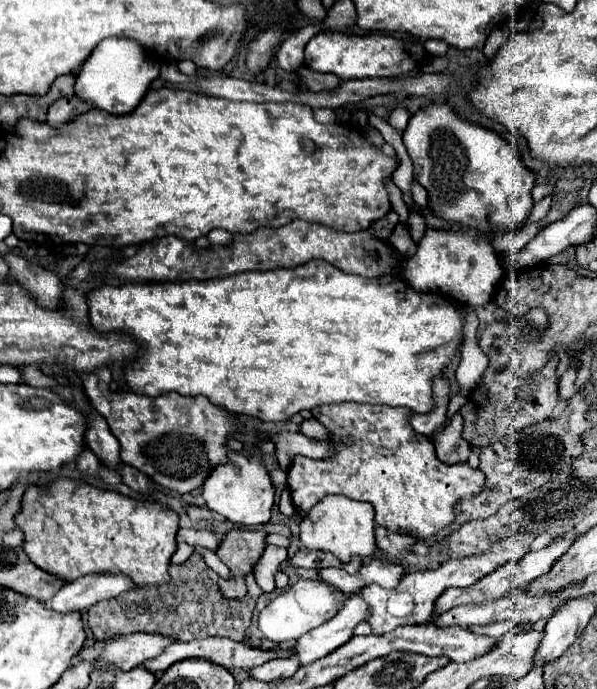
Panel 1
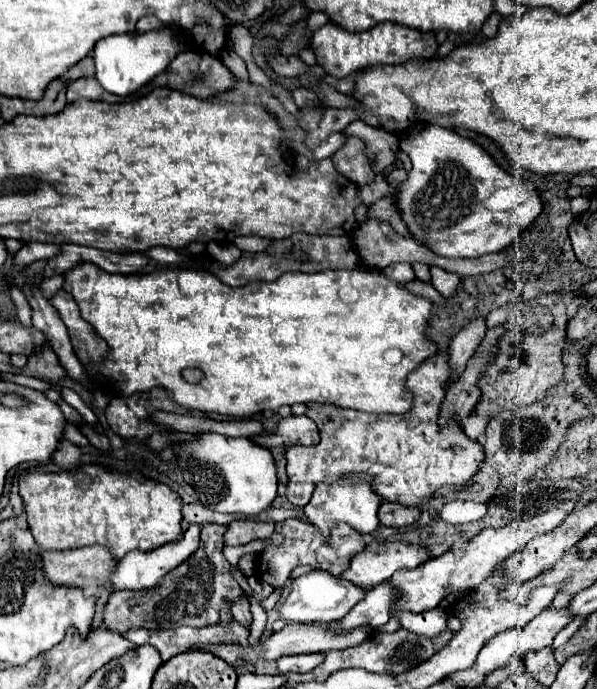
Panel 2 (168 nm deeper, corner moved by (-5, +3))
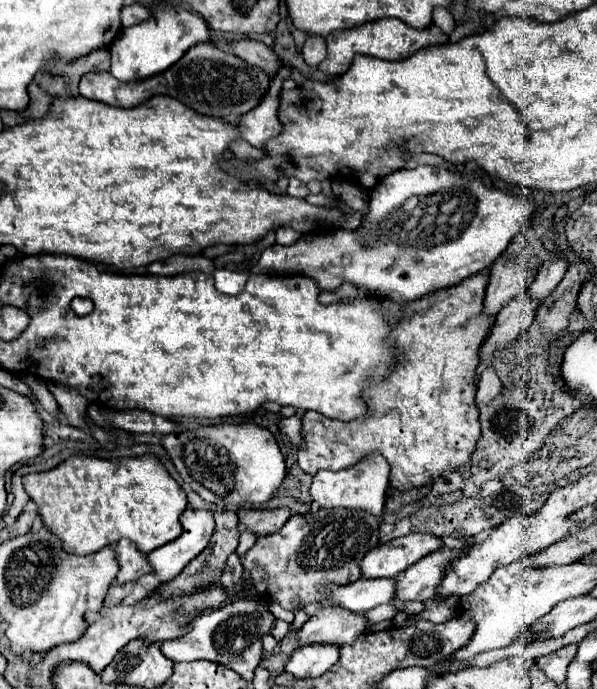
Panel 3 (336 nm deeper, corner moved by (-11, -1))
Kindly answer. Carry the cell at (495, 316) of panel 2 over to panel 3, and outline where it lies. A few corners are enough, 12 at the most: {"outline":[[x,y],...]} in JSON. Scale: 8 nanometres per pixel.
{"outline":[[564,256],[544,262],[528,288],[530,300],[544,304],[564,278]]}

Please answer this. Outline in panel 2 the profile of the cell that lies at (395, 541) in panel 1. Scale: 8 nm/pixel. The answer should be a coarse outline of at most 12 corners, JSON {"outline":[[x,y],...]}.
{"outline":[[384,502],[380,524],[404,528],[420,518],[420,508]]}

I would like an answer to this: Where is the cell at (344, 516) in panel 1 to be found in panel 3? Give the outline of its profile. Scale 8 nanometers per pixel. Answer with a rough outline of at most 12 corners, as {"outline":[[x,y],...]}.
{"outline":[[380,454],[338,472],[320,470],[320,508],[382,516],[388,462]]}

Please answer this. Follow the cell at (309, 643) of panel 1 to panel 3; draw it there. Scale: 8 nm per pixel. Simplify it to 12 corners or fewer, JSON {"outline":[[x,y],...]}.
{"outline":[[436,550],[396,578],[392,606],[430,600],[448,562],[466,550]]}

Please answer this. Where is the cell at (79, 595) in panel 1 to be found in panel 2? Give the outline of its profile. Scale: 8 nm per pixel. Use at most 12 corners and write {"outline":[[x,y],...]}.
{"outline":[[200,526],[118,562],[114,590],[154,588],[198,548]]}

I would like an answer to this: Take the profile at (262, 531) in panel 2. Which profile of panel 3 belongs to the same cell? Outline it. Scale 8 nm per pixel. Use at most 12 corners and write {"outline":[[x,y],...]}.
{"outline":[[238,510],[240,524],[270,536],[290,518],[280,510]]}

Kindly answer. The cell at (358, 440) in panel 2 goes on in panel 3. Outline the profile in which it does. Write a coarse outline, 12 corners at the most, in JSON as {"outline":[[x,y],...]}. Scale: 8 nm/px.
{"outline":[[488,276],[408,302],[374,414],[302,418],[298,466],[380,452],[390,488],[468,464]]}

